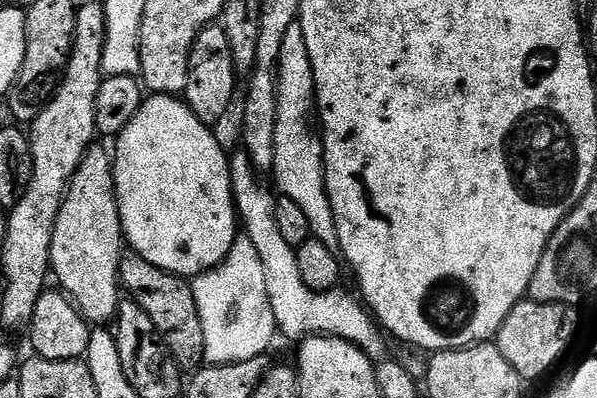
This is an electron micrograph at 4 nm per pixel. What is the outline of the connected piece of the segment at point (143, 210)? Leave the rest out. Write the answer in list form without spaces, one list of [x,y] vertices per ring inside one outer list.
[[[151,94],[149,97],[143,98],[136,117],[132,117],[132,121],[128,121],[128,125],[116,137],[115,143],[118,144],[112,147],[114,188],[118,194],[118,212],[120,213],[125,242],[133,254],[144,257],[144,261],[152,261],[152,265],[156,265],[165,271],[171,271],[173,275],[183,277],[203,275],[216,265],[220,265],[220,261],[224,261],[224,257],[228,255],[240,233],[240,220],[234,209],[234,194],[232,193],[232,181],[230,180],[231,156],[228,151],[226,155],[225,149],[218,144],[217,137],[210,131],[213,130],[207,124],[202,123],[196,117],[196,113],[192,113],[192,109],[181,98],[173,95]]]

